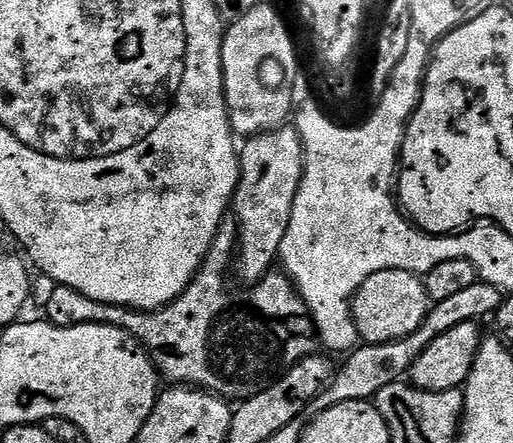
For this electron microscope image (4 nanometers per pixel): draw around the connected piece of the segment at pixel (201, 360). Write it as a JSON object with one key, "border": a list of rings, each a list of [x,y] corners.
{"border":[[[228,214],[223,217],[199,273],[172,304],[155,312],[138,312],[85,298],[85,294],[57,284],[45,307],[46,319],[59,328],[108,324],[129,330],[151,356],[164,381],[214,392],[228,402],[248,400],[274,384],[297,362],[316,355],[320,343],[311,312],[286,271],[272,270],[264,280],[244,287],[244,292],[231,288],[226,272],[232,267],[236,252],[237,225],[234,215]]]}

